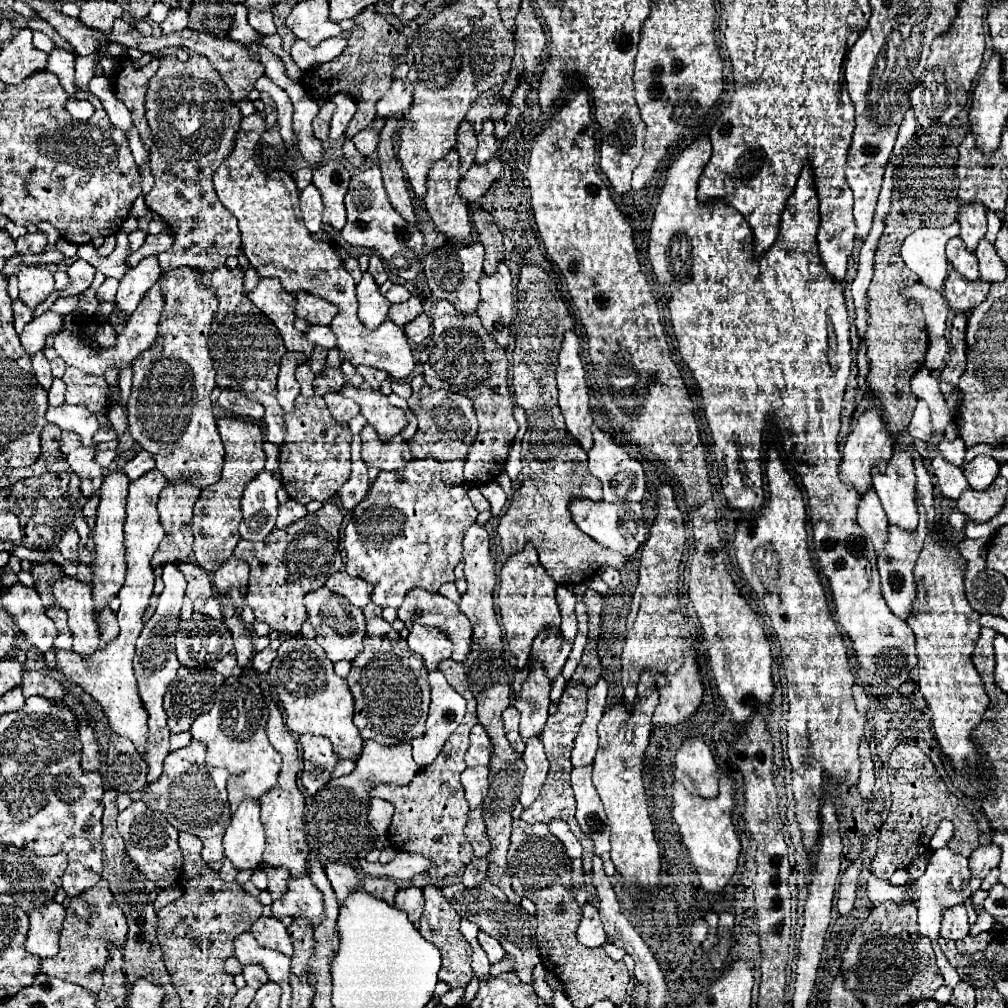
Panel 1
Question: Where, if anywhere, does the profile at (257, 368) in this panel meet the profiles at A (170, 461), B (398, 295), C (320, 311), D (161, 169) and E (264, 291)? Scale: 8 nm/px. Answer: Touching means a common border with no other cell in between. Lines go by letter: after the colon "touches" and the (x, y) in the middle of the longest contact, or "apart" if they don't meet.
A: touches (210, 325)
B: apart
C: apart
D: touches (212, 269)
E: touches (270, 320)

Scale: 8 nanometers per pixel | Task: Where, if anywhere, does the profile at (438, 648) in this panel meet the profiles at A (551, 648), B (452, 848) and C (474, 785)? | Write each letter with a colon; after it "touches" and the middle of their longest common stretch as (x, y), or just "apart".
A: apart
B: touches (442, 661)
C: apart

